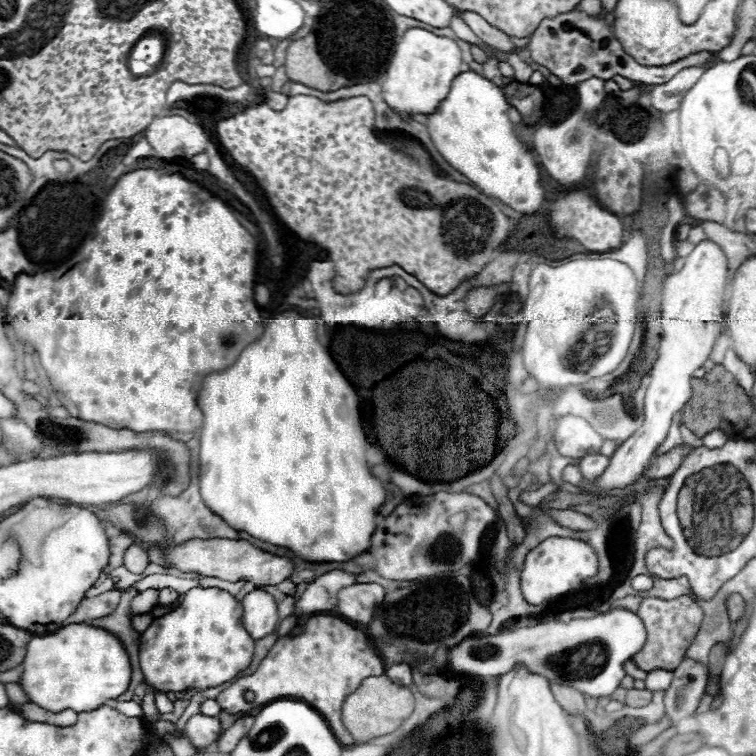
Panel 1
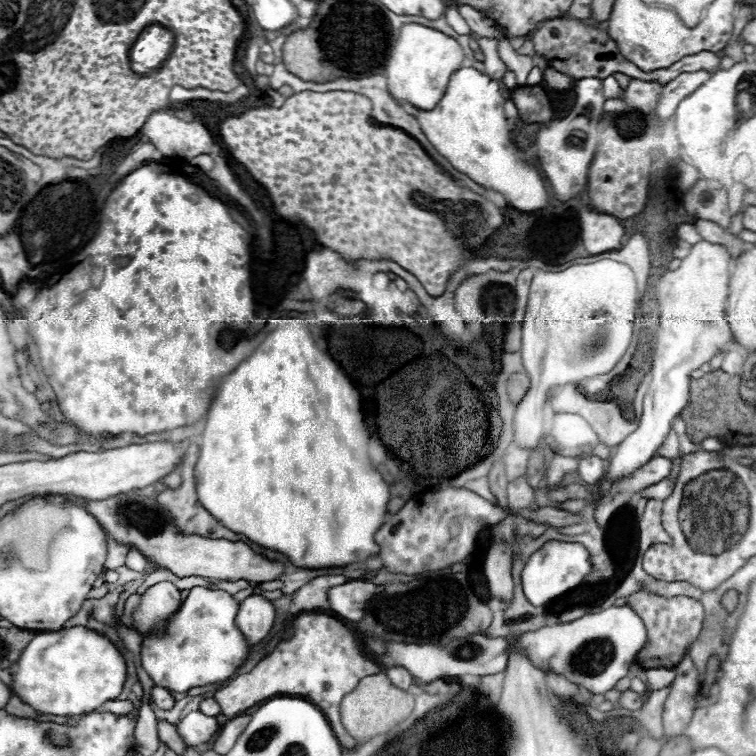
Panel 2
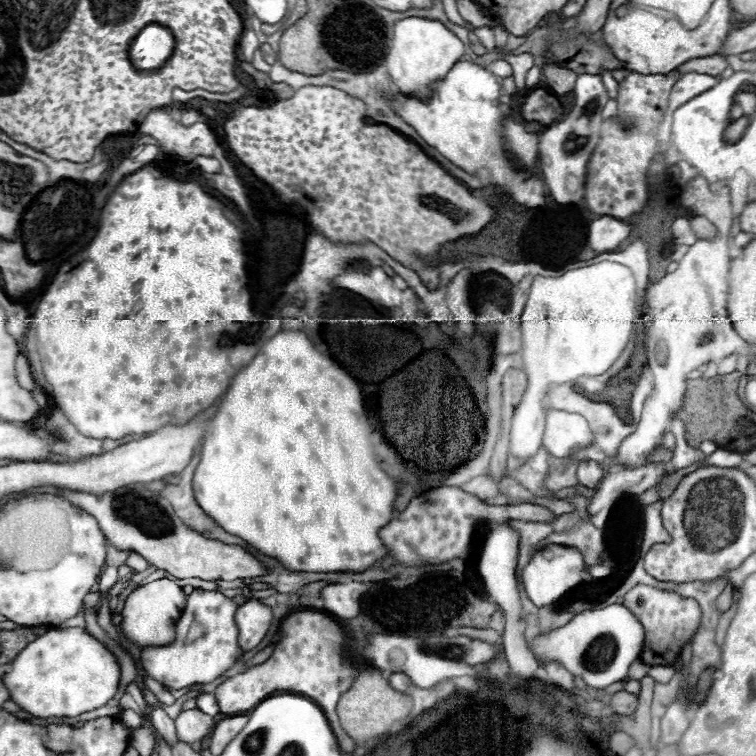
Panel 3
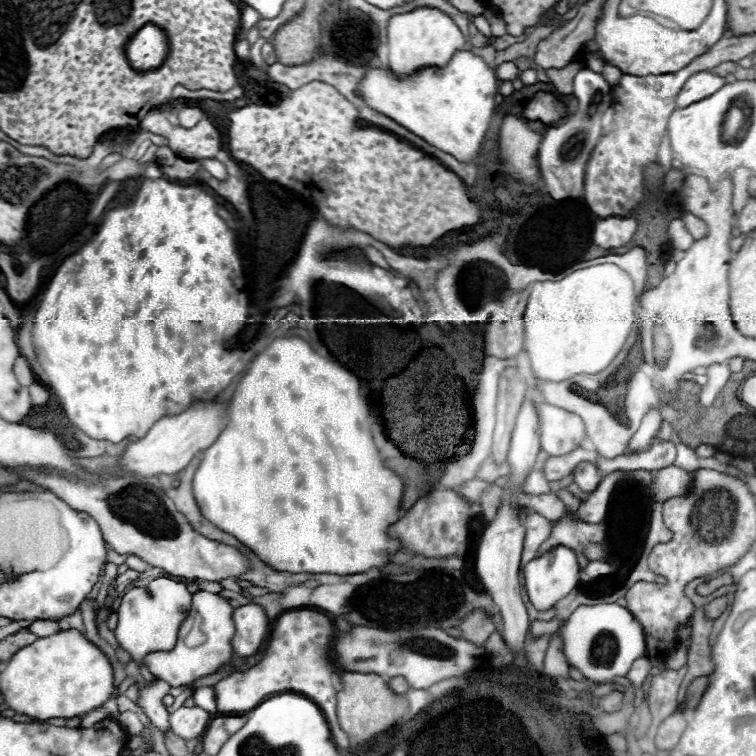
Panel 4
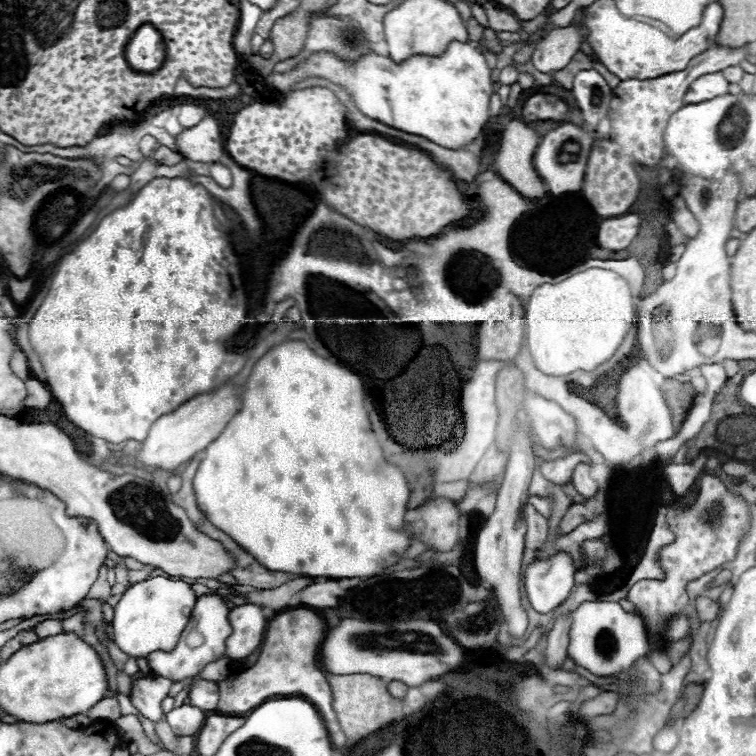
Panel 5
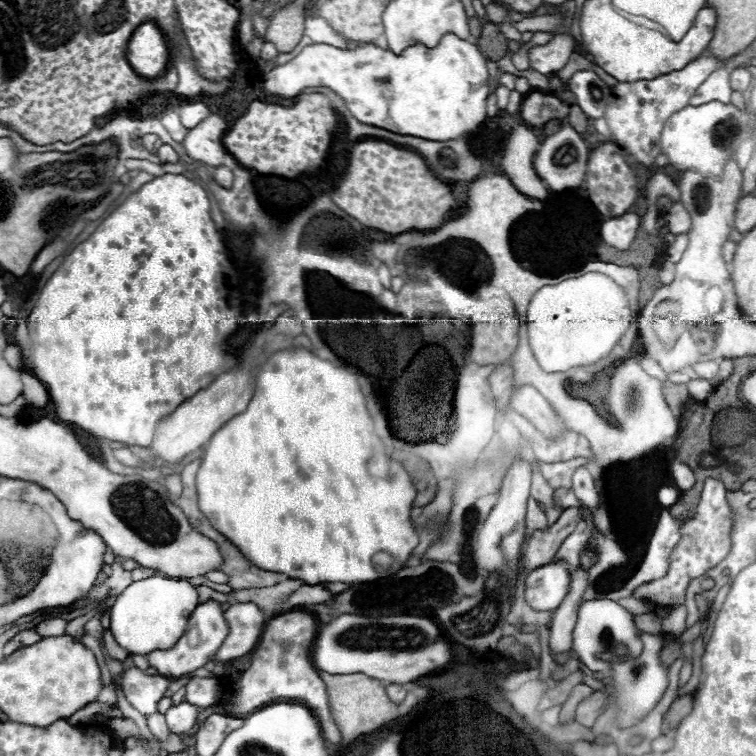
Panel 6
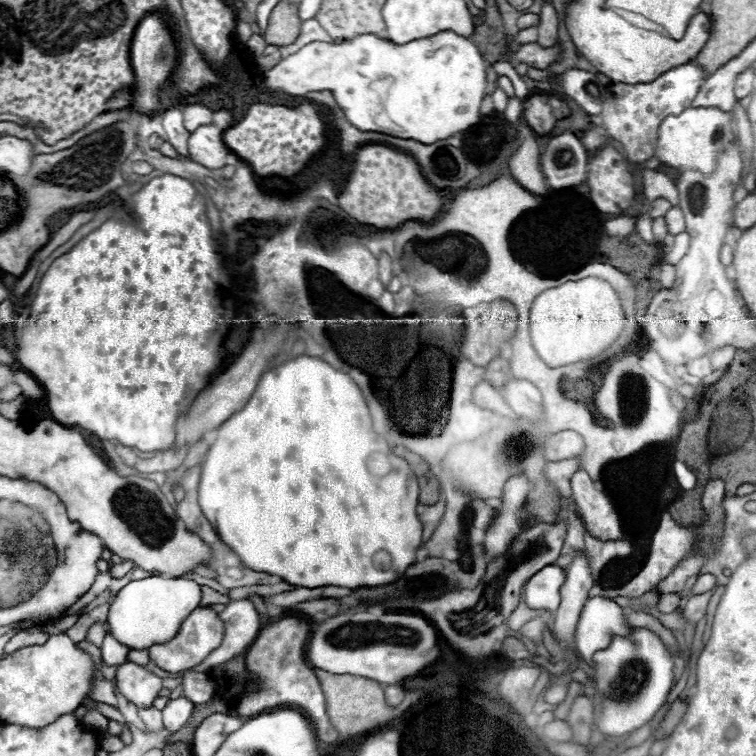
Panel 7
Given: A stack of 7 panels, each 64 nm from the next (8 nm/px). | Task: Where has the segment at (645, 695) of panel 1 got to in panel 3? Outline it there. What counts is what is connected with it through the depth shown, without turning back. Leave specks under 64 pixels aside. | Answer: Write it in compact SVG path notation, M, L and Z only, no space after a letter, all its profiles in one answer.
M616 692L612 696L612 702L610 702L610 708L618 714L634 714L638 706L638 696L636 694L630 694L630 692Z

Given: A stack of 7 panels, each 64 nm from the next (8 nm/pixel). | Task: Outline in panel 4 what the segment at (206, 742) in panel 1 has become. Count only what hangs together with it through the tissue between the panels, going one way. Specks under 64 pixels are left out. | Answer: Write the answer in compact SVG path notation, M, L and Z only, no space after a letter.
M182 706L174 714L170 714L170 726L178 738L192 740L192 738L200 738L206 732L210 718L212 716L198 706L194 706L194 708Z

